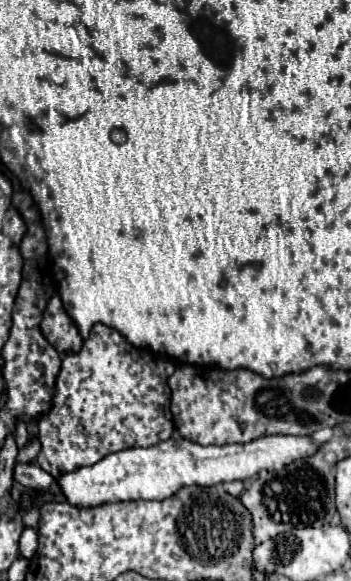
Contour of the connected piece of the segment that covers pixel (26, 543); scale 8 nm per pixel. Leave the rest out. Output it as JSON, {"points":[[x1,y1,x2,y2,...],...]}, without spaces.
{"points":[[26,528,24,532,22,532,22,538,20,538,20,554,24,556,24,558,32,558,34,554,36,554,36,546,38,544,38,536,36,536,36,532,32,530,32,528]]}

